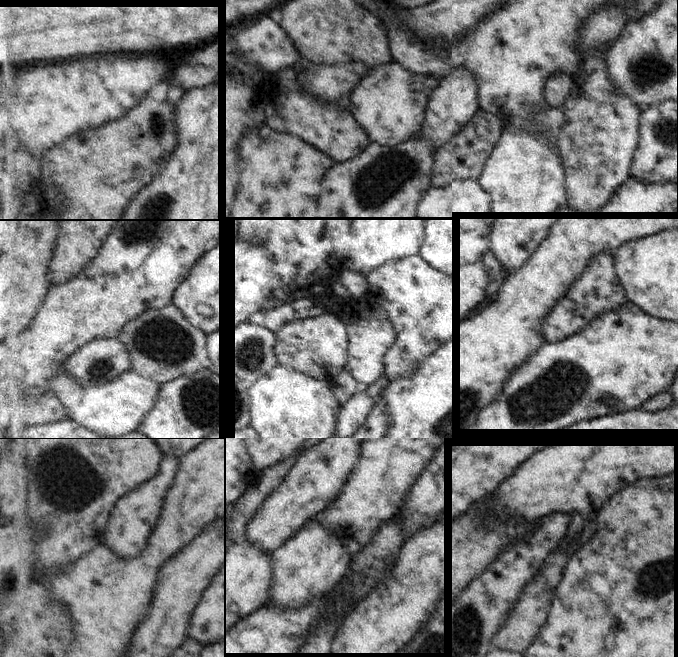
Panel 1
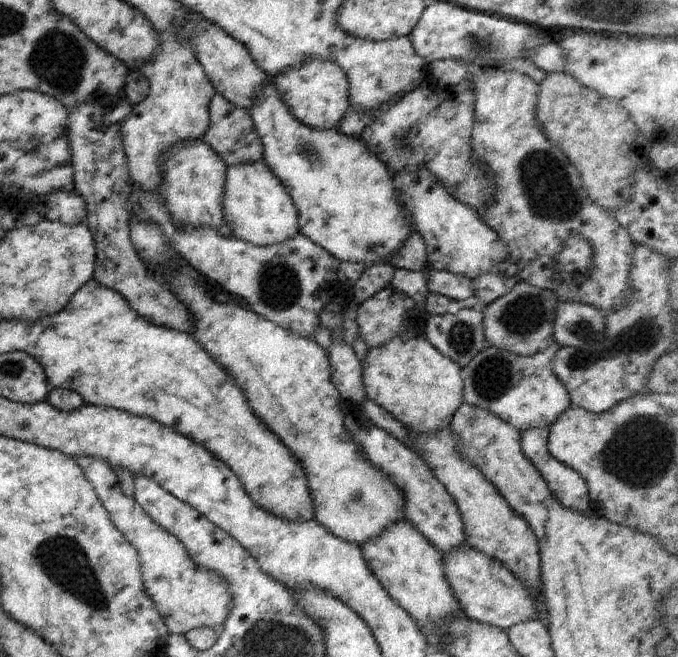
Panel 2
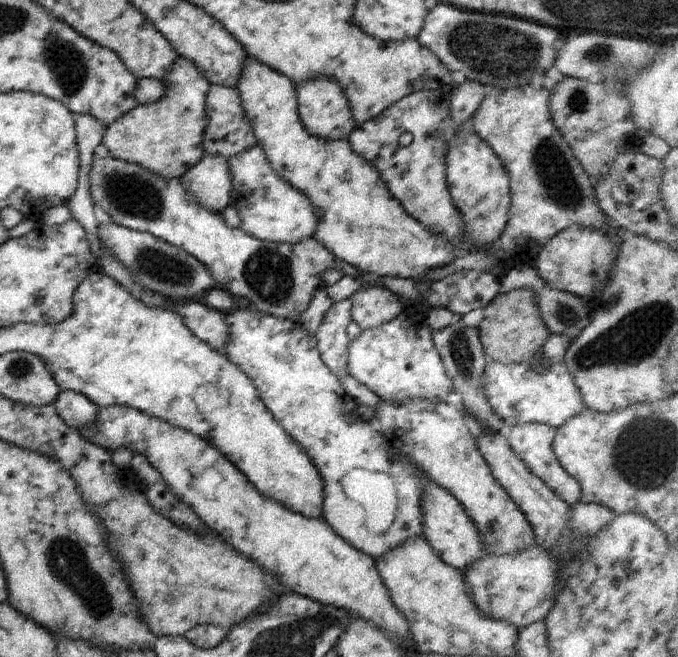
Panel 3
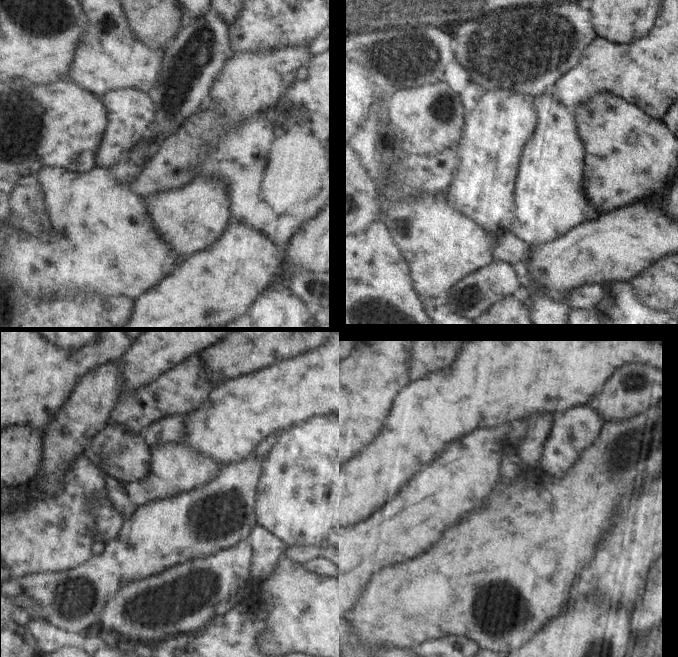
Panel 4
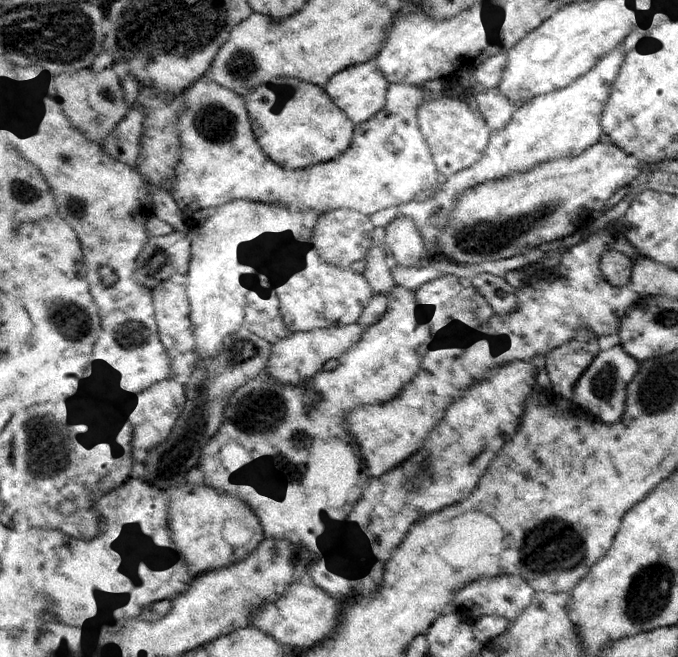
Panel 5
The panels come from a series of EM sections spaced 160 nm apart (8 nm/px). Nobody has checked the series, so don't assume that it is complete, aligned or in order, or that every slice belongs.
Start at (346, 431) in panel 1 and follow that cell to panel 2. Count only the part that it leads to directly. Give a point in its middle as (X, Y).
(345, 369)

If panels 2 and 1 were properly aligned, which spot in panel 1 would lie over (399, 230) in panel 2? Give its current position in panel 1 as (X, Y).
(311, 252)

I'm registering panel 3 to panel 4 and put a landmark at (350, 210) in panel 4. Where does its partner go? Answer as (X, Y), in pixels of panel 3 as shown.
(673, 215)

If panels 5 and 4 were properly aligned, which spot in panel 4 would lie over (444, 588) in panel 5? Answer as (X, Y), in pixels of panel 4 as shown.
(393, 642)

